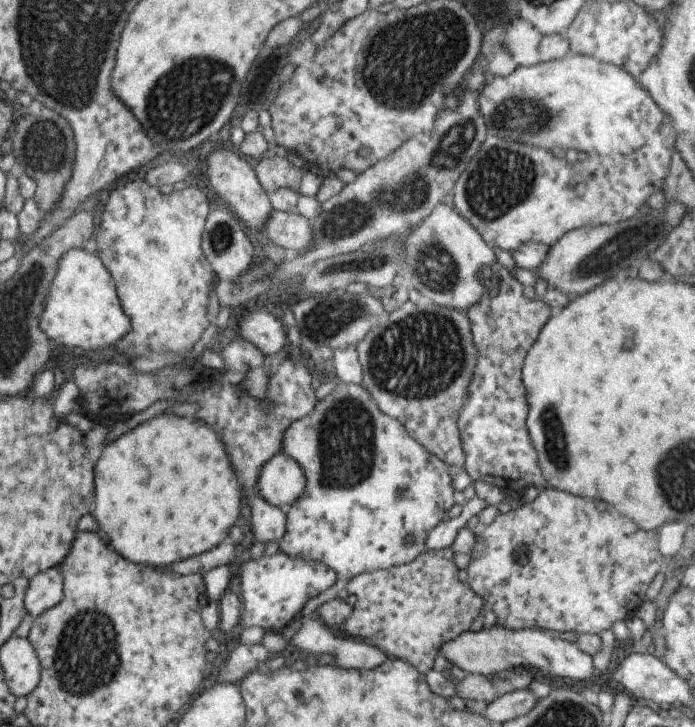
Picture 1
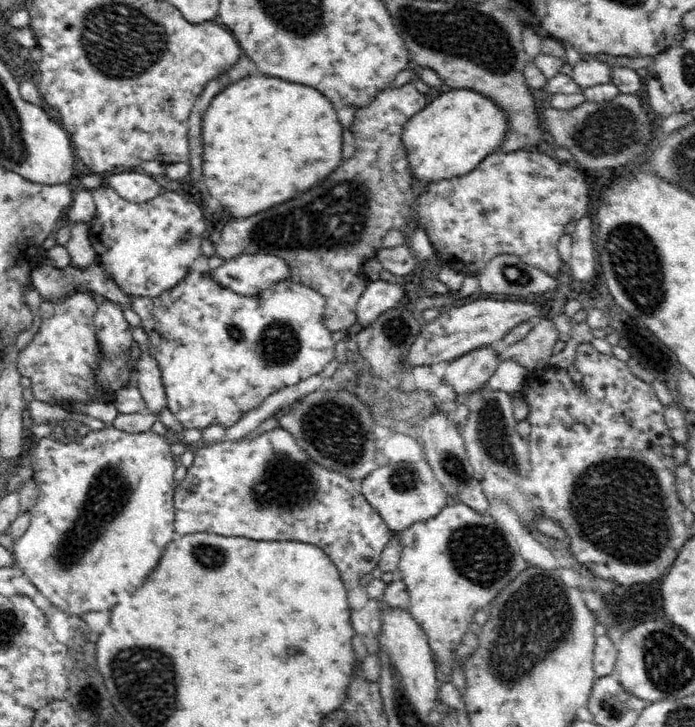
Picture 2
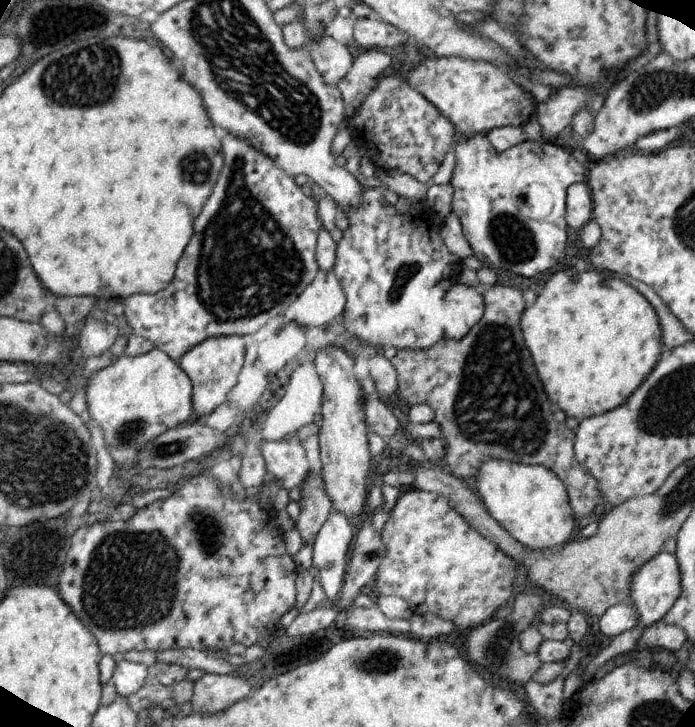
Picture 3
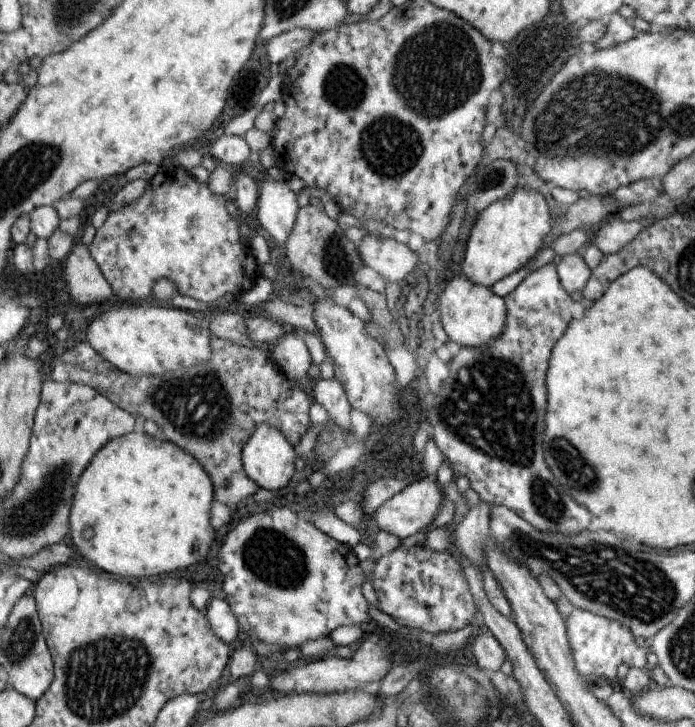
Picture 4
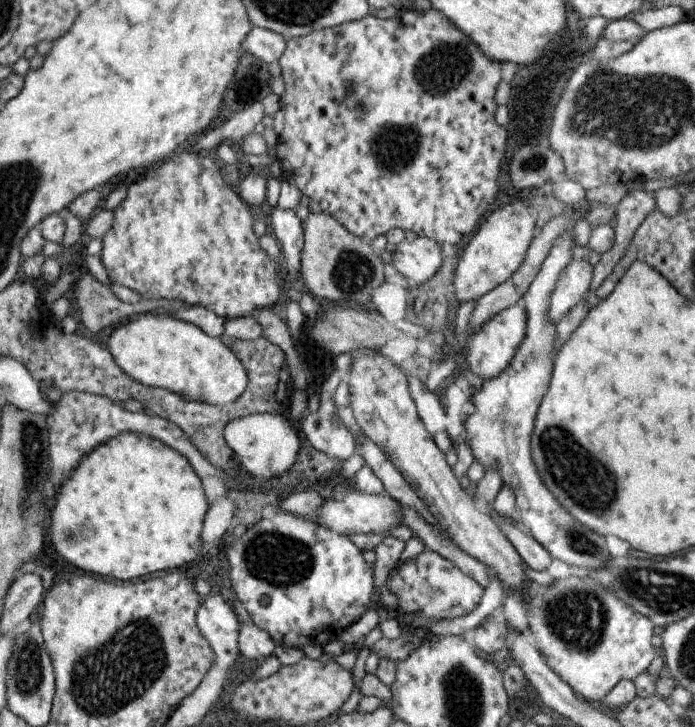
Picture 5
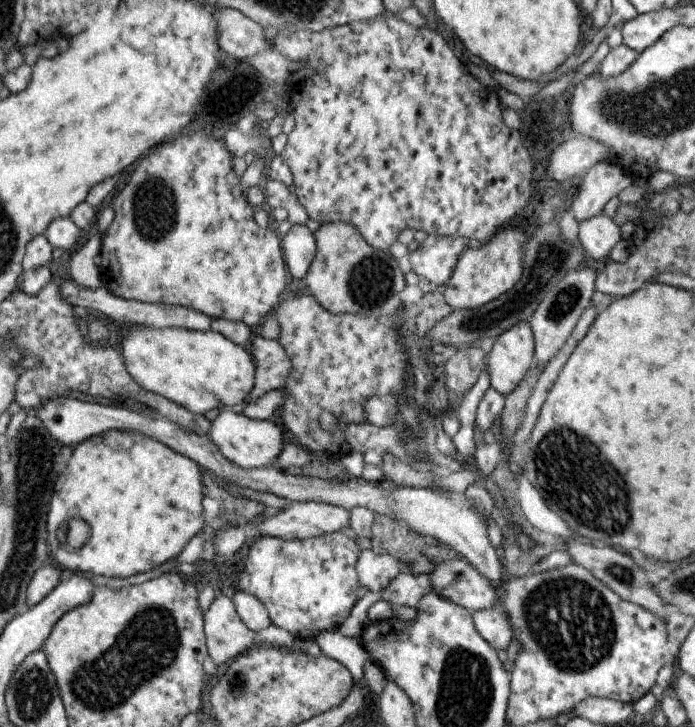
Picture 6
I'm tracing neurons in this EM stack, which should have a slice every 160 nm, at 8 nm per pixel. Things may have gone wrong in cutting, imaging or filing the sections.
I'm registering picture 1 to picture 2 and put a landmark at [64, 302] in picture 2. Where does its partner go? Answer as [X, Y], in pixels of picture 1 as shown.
[360, 653]

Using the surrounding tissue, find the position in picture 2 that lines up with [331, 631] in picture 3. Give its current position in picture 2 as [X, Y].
[610, 309]

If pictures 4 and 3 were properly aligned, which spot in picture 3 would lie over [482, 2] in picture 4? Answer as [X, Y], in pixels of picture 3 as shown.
[50, 609]

